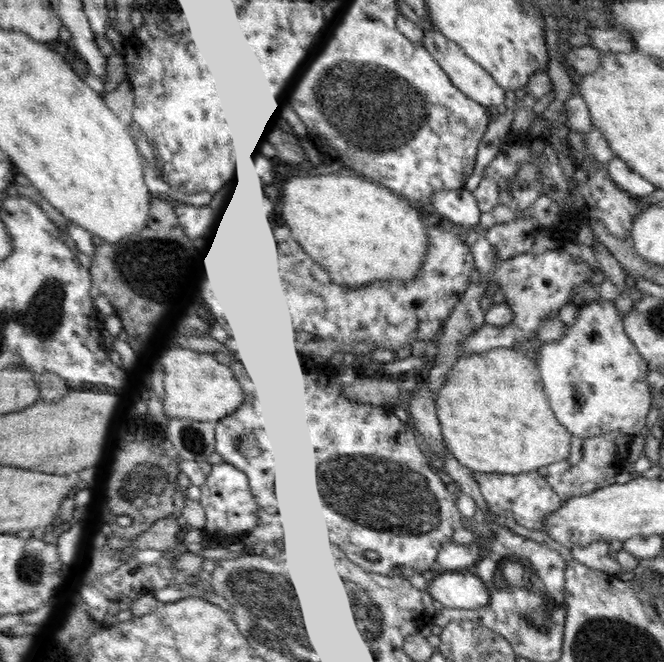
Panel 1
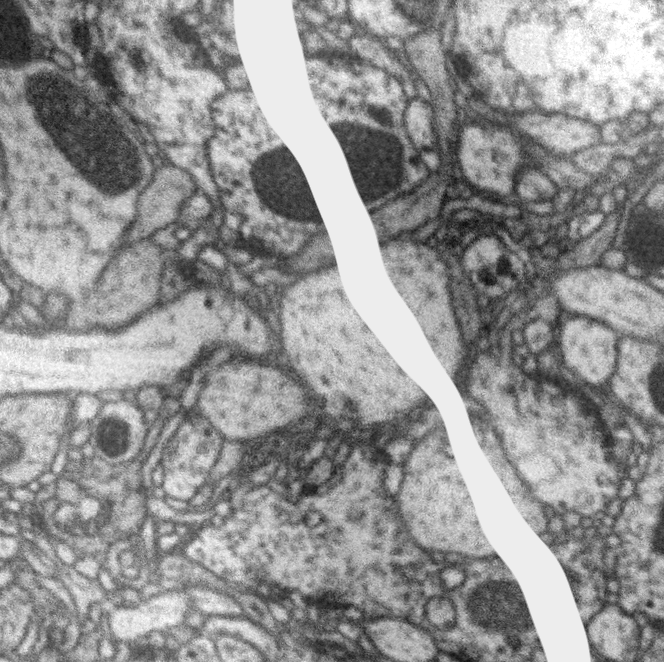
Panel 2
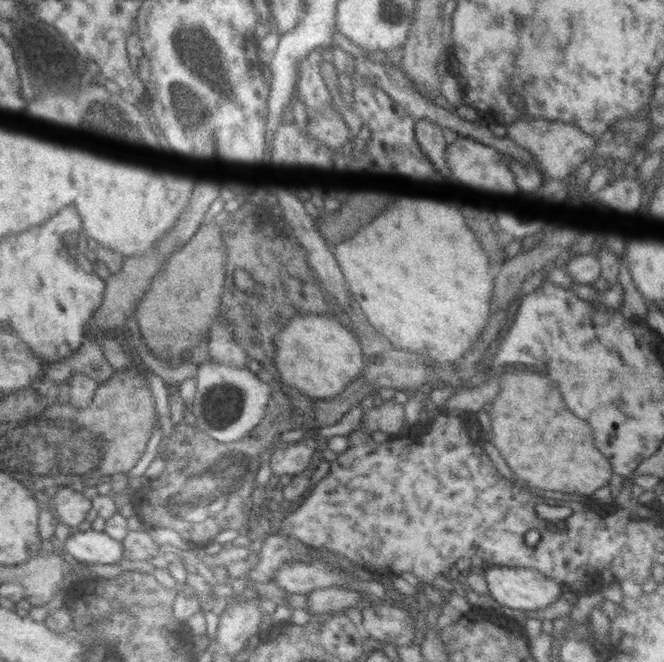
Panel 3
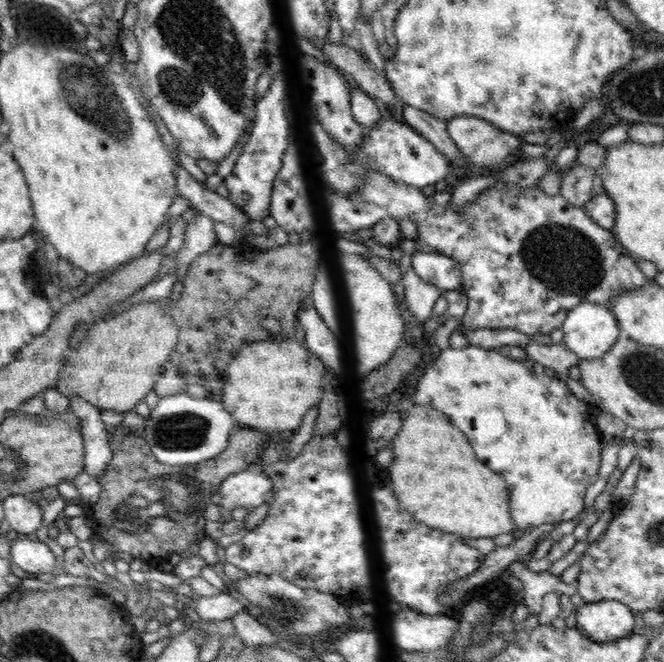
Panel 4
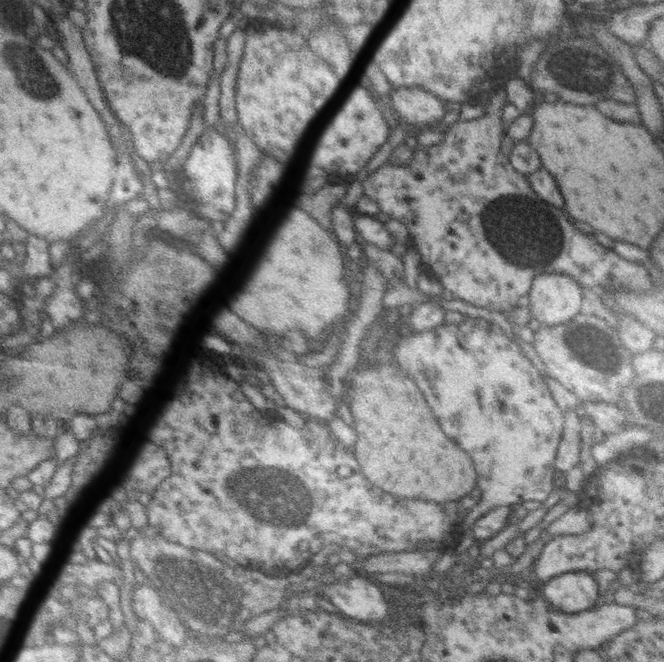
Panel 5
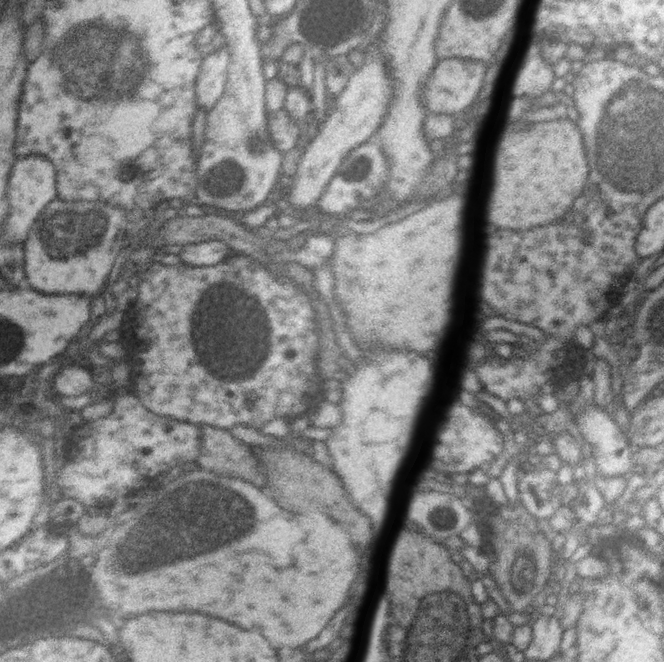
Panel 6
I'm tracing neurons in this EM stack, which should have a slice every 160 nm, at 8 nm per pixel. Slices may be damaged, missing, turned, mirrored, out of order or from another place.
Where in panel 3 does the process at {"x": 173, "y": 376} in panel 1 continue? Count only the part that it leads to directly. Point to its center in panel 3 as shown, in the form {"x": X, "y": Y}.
{"x": 318, "y": 356}

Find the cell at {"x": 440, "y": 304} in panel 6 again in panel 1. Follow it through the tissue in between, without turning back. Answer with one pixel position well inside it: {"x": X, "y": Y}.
{"x": 364, "y": 235}

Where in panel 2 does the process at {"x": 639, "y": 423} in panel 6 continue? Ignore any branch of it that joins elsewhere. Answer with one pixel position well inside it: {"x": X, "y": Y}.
{"x": 239, "y": 656}

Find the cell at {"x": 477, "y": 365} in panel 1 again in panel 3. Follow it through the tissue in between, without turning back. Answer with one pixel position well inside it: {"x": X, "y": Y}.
{"x": 531, "y": 428}

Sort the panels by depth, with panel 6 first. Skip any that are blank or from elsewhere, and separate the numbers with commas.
6, 2, 3, 4, 5, 1

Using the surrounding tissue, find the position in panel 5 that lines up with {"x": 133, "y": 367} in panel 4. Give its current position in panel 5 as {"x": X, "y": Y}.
{"x": 108, "y": 368}

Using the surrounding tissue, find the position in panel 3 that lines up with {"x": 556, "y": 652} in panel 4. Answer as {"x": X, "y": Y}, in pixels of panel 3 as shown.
{"x": 649, "y": 601}

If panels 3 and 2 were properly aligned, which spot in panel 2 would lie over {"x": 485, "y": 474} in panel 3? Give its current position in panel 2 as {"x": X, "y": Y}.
{"x": 373, "y": 520}

